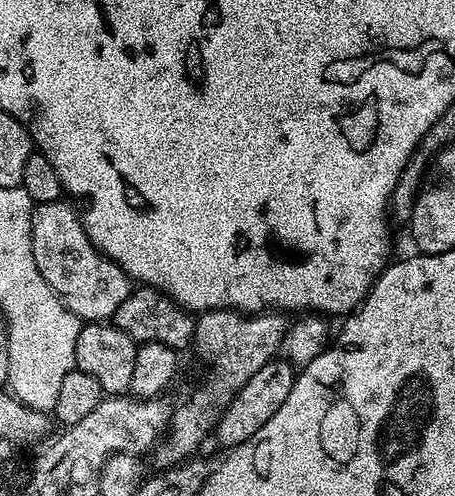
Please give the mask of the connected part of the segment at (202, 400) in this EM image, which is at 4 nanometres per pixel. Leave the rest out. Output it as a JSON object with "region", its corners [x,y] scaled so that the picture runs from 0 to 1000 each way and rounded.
{"region":[[[459,623],[451,631],[431,633],[424,651],[424,692],[422,702],[433,704],[433,712],[459,734],[459,754],[451,760],[451,770],[409,804],[400,817],[382,815],[376,825],[371,863],[367,877],[356,881],[349,895],[334,907],[332,923],[347,940],[347,948],[360,950],[378,946],[382,938],[413,929],[426,919],[424,913],[451,889],[451,879],[462,879],[464,867],[475,859],[477,845],[486,837],[486,827],[497,825],[530,782],[578,740],[589,728],[602,726],[615,714],[618,694],[633,667],[637,649],[626,647],[629,633],[618,627],[585,627],[563,635],[541,635],[523,631],[516,623]]]}

